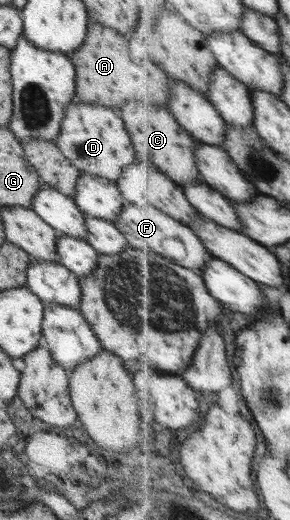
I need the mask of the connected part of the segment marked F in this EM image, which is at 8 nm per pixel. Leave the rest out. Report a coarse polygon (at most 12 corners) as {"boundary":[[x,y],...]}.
{"boundary":[[124,202],[112,224],[129,247],[200,275],[215,257],[191,227]]}

